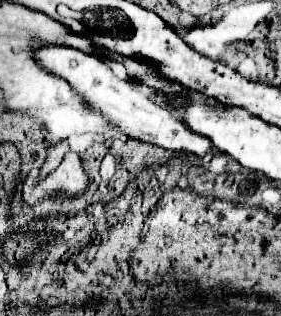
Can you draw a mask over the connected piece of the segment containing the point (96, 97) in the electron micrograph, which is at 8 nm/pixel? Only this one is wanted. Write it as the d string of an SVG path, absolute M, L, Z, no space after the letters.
M47 45L43 49L37 49L35 55L37 55L37 63L41 67L45 67L53 75L69 81L71 87L91 105L91 109L99 111L113 125L117 125L117 131L127 133L133 139L169 149L169 151L187 151L197 157L203 157L205 153L209 153L213 149L213 145L207 137L185 129L185 125L181 121L177 121L177 117L169 109L157 105L145 87L137 87L133 83L129 85L127 79L119 79L113 73L109 63L105 63L97 57L91 57L91 55L85 55L77 49L65 49L65 47L57 47L57 45Z

